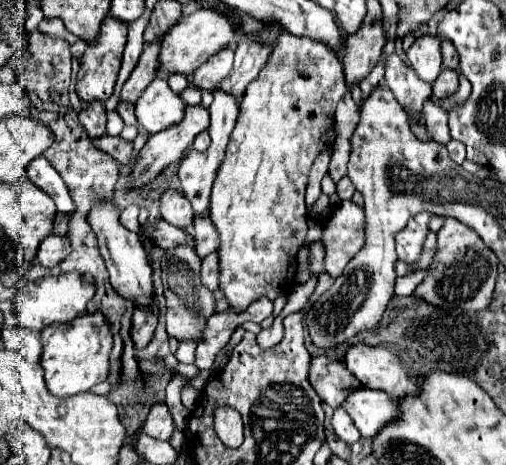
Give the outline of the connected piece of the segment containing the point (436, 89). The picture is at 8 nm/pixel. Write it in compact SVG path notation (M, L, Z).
M443 69L441 75L437 77L437 81L433 83L433 95L437 99L447 99L457 91L457 85L459 85L457 83L457 71Z

